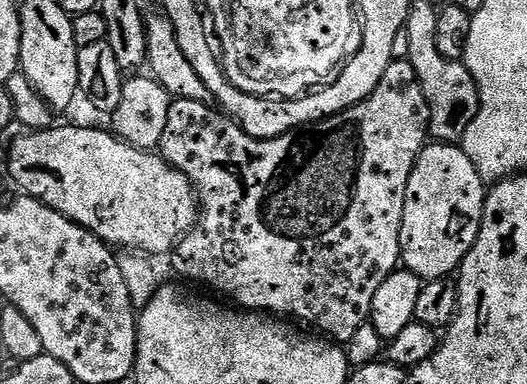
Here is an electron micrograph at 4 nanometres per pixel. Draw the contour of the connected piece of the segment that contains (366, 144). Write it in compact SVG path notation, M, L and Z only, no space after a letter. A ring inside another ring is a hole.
M393 59L386 73L382 73L382 81L378 81L378 89L374 89L374 93L370 93L370 97L366 97L358 105L332 115L329 119L308 123L304 127L273 139L250 137L236 124L235 119L215 106L202 101L173 99L170 114L166 116L166 129L162 129L162 141L158 151L171 167L181 171L192 182L198 200L195 227L171 252L173 269L196 283L204 282L206 286L229 295L233 299L229 300L241 308L253 313L271 313L276 317L301 319L301 321L296 320L301 324L313 323L317 327L315 328L317 332L323 333L337 344L346 345L354 333L358 332L359 327L369 322L374 305L374 293L378 293L378 285L382 285L382 281L386 281L386 277L390 277L390 273L401 266L400 230L402 213L406 205L406 185L410 181L410 173L414 169L416 159L429 142L429 121L430 109L426 101L426 93L422 93L418 73L414 73L414 65L410 65L407 59Z

